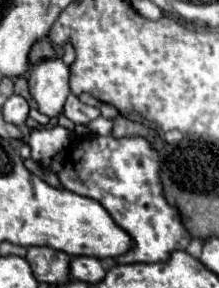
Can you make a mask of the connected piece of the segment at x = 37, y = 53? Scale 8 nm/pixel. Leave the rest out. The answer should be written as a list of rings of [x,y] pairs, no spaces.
[[[45,37],[38,40],[32,47],[28,59],[30,64],[35,65],[42,61],[42,59],[51,59],[55,57],[55,51],[52,47],[50,39]]]

